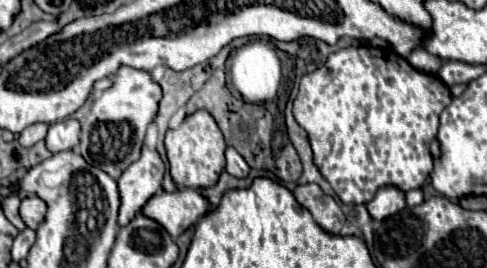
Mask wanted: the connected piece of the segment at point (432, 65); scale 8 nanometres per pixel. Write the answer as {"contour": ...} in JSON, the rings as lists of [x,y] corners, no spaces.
{"contour":[[[413,51],[413,55],[409,57],[409,63],[413,67],[417,67],[419,71],[425,71],[425,73],[437,73],[441,63],[437,63],[437,59],[433,59],[433,55],[425,55],[425,51]]]}

